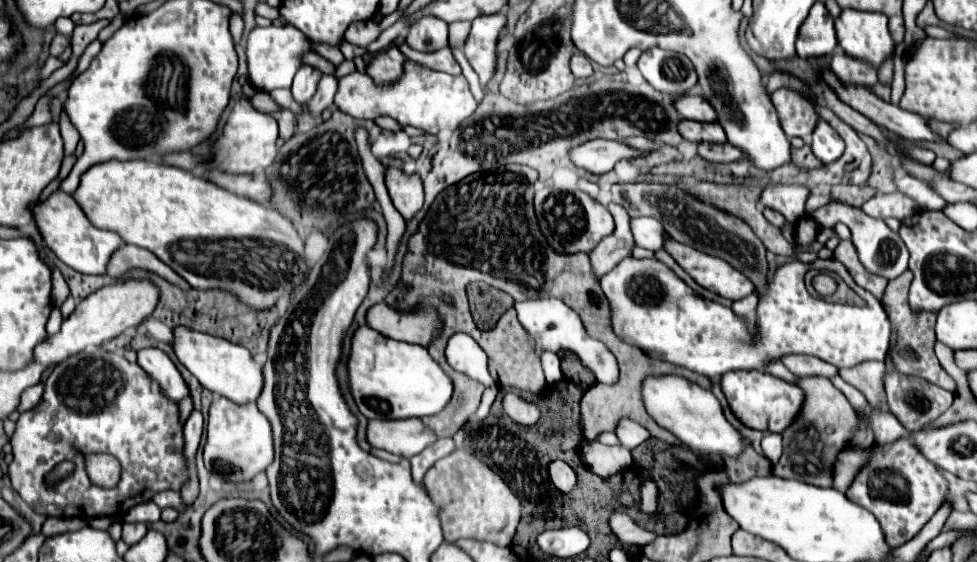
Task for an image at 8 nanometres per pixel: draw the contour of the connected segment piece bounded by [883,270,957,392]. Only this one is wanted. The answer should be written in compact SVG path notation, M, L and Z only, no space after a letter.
M911 270L903 272L895 280L889 280L885 296L883 296L883 308L885 308L891 324L897 328L897 346L893 350L895 368L899 372L903 372L903 374L925 378L927 382L931 382L935 386L941 386L941 388L945 388L949 392L957 392L955 380L941 368L941 364L939 364L939 360L937 360L937 356L933 352L933 346L935 346L935 332L933 332L935 314L933 312L923 312L923 310L913 310L909 306L907 296L909 296L911 280L913 280L913 272Z

